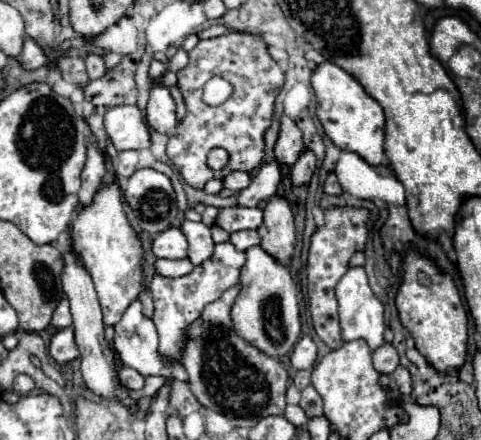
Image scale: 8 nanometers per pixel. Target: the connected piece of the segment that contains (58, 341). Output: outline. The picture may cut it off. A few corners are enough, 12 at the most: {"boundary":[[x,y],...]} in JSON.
{"boundary":[[74,327],[60,329],[50,341],[56,363],[78,357]]}

